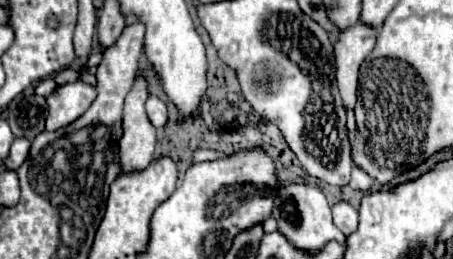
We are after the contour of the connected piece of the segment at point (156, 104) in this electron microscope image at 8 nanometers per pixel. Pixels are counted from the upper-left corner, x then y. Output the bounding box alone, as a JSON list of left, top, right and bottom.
[146,96,168,128]

